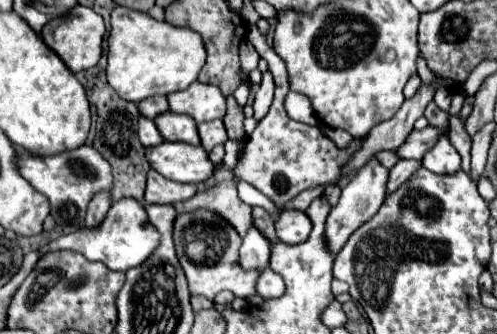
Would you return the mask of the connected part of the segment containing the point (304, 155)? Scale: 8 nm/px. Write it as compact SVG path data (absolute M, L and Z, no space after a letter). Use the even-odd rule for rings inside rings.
M248 25L246 39L254 45L254 49L258 51L258 55L268 61L268 69L272 71L274 81L276 81L274 103L272 103L268 115L258 123L258 127L254 129L254 133L248 135L244 153L242 153L242 157L238 159L238 165L232 171L232 179L222 181L222 183L218 183L218 185L214 185L210 189L198 191L192 199L188 199L184 203L174 203L174 207L176 207L178 213L182 213L182 211L196 211L198 207L204 207L206 211L216 211L216 215L220 215L226 223L230 223L240 237L244 237L248 233L248 227L254 225L252 223L252 217L228 217L228 193L236 193L236 185L240 181L250 183L252 187L256 187L258 191L262 191L278 209L282 209L288 201L292 201L304 189L312 189L316 185L336 181L340 177L340 167L362 145L362 139L356 139L348 149L340 151L326 135L320 133L318 127L304 125L304 123L298 123L298 121L290 119L288 113L286 113L286 109L284 109L284 97L290 91L286 63L266 43L266 35L262 35L256 25Z

